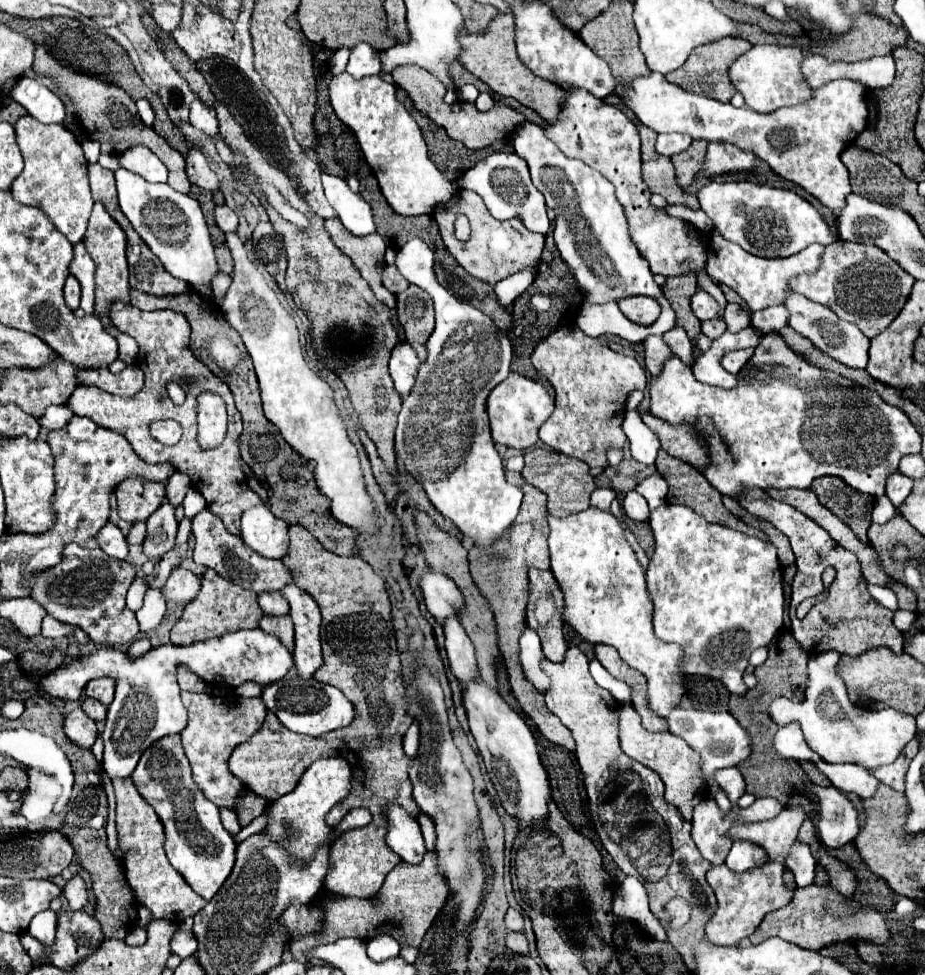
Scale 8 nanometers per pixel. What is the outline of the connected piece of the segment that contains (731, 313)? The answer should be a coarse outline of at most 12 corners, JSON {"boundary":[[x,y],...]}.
{"boundary":[[737,304],[725,306],[729,332],[751,326],[751,316]]}

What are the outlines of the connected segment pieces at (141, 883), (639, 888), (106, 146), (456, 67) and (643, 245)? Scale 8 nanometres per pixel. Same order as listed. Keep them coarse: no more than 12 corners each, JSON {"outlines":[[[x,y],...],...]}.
{"outlines":[[[131,778],[113,780],[125,878],[153,918],[207,904],[165,856],[163,824]],[[639,880],[615,892],[613,912],[637,920],[651,938],[667,938],[657,916],[649,912],[647,892]],[[41,44],[33,70],[73,100],[103,154],[147,146],[189,194],[183,156],[145,128],[119,86],[61,66]],[[457,60],[449,64],[455,88],[465,84],[483,84],[471,76]],[[585,88],[545,134],[613,182],[651,272],[705,270],[707,248],[651,204],[641,142],[619,108]]]}

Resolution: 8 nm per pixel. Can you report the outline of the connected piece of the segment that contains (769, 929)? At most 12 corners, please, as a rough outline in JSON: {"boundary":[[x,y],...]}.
{"boundary":[[831,886],[797,888],[749,936],[807,950],[891,938],[877,910]]}

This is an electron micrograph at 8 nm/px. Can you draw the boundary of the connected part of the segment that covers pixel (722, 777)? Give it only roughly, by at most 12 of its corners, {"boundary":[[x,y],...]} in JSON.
{"boundary":[[721,768],[713,776],[739,810],[737,800],[745,794],[739,768]]}

